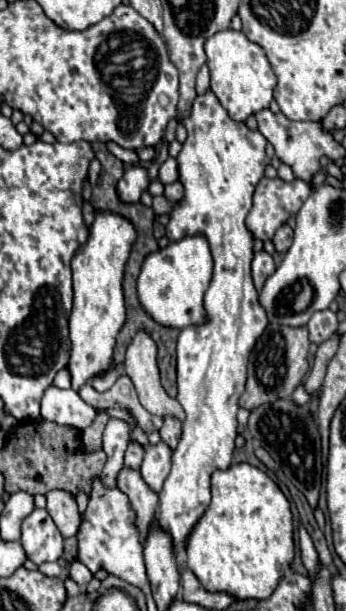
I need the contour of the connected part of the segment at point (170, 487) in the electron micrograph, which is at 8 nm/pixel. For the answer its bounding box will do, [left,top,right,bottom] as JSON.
[157,92,267,552]

